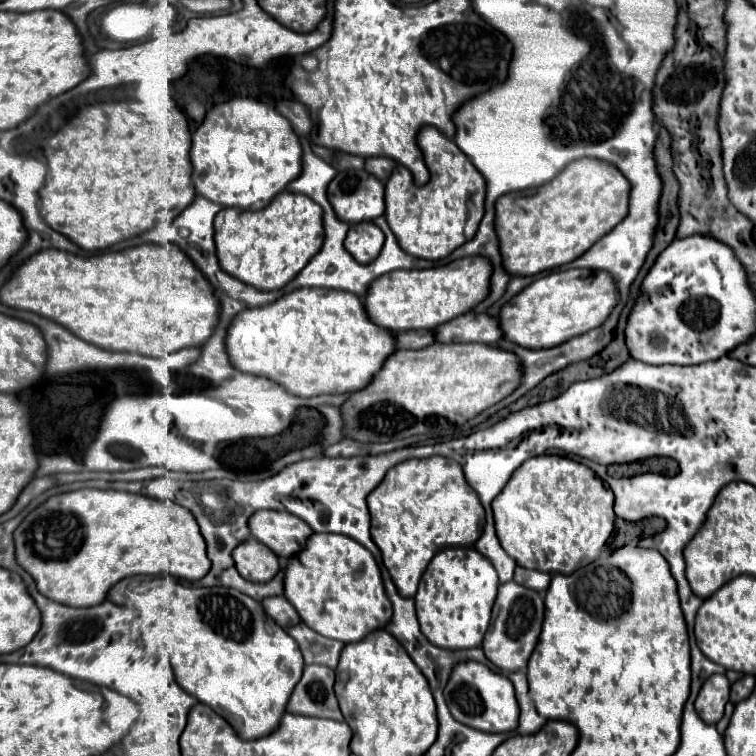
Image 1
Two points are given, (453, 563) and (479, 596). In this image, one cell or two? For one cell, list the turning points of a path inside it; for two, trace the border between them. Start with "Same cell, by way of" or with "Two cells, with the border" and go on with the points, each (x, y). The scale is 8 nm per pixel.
Same cell, by way of (479, 595)

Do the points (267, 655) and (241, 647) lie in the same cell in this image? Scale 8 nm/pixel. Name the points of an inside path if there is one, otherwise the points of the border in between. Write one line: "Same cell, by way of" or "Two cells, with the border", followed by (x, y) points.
Same cell, by way of (265, 652)

